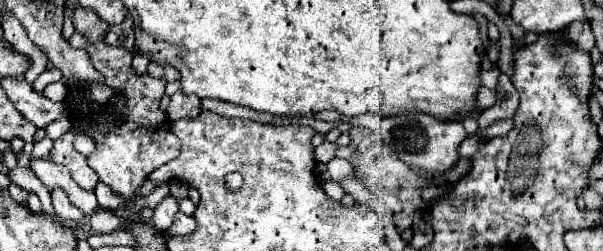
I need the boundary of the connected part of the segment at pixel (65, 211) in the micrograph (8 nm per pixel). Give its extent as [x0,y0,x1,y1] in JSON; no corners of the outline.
[51,188,83,220]

